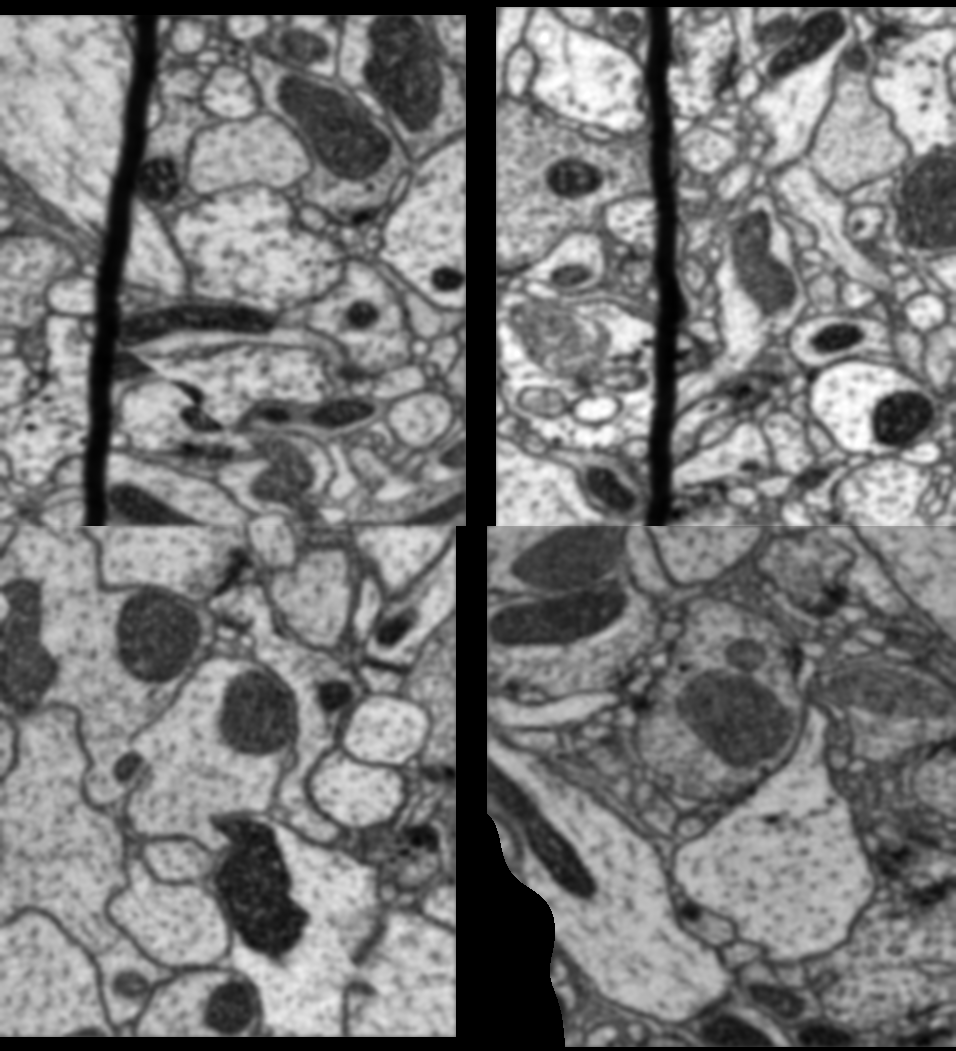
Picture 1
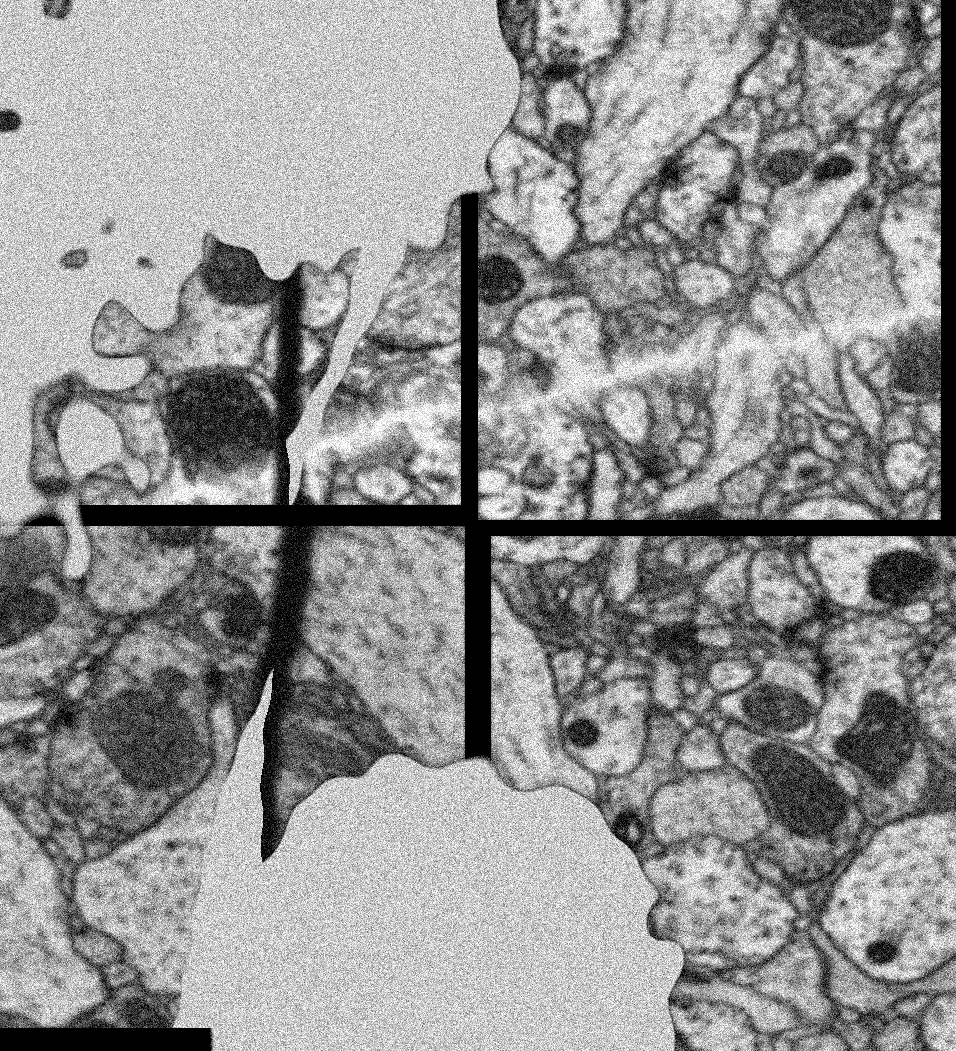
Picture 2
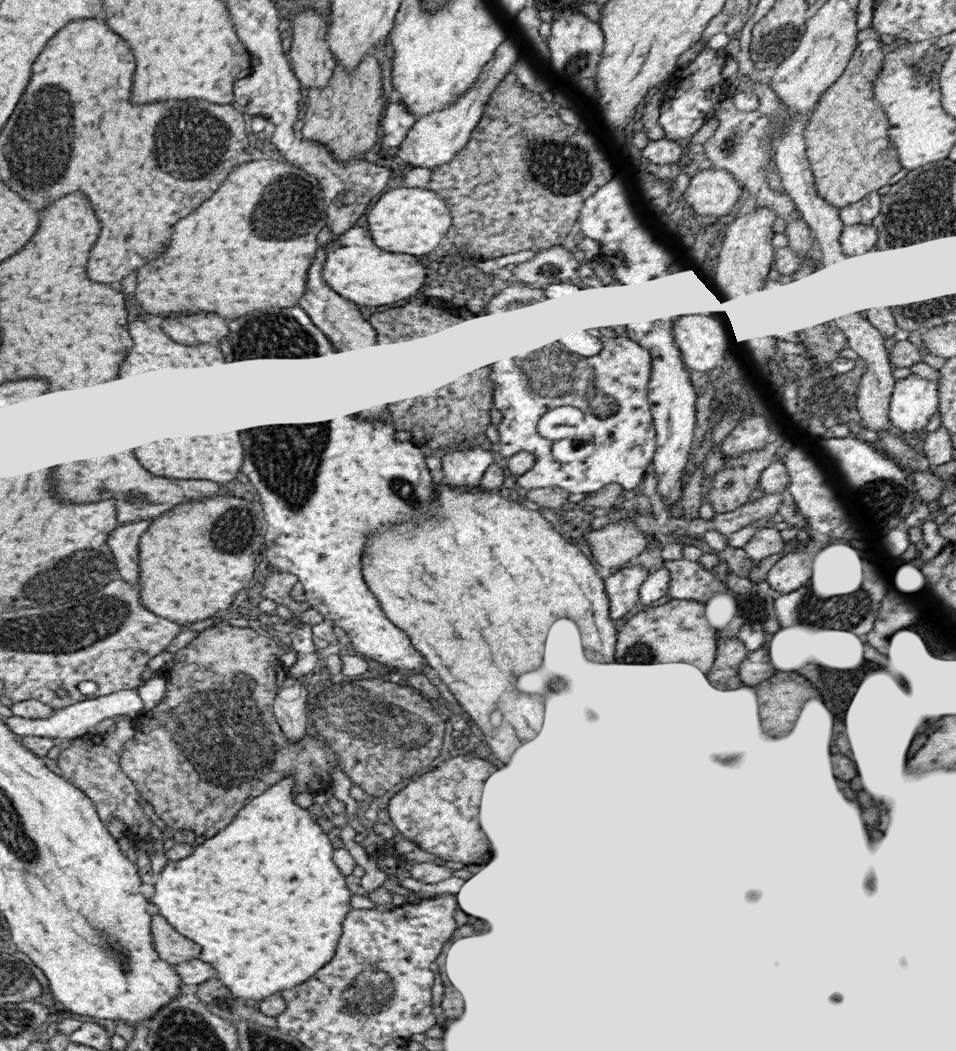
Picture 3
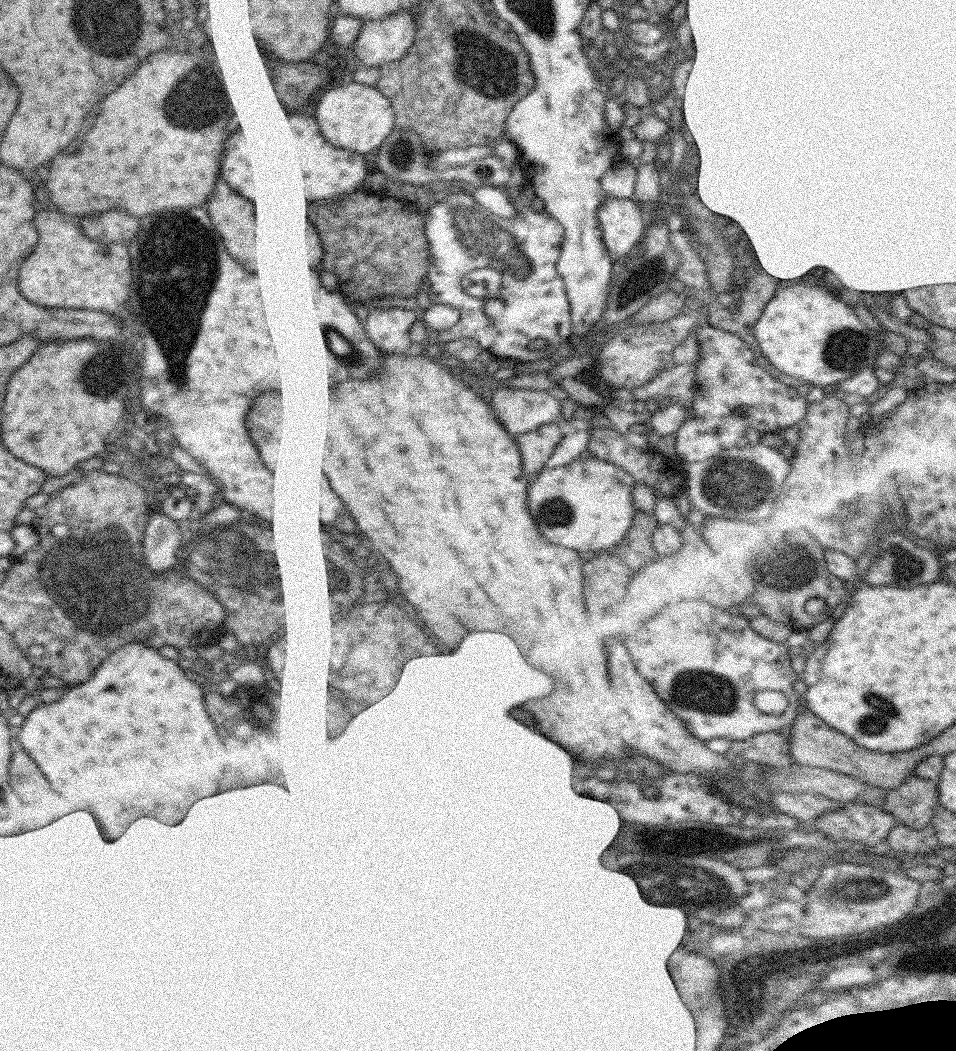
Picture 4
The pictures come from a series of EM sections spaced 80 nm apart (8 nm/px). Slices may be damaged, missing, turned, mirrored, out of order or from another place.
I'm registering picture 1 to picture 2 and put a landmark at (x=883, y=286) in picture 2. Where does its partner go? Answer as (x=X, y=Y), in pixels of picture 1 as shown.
(x=891, y=136)

